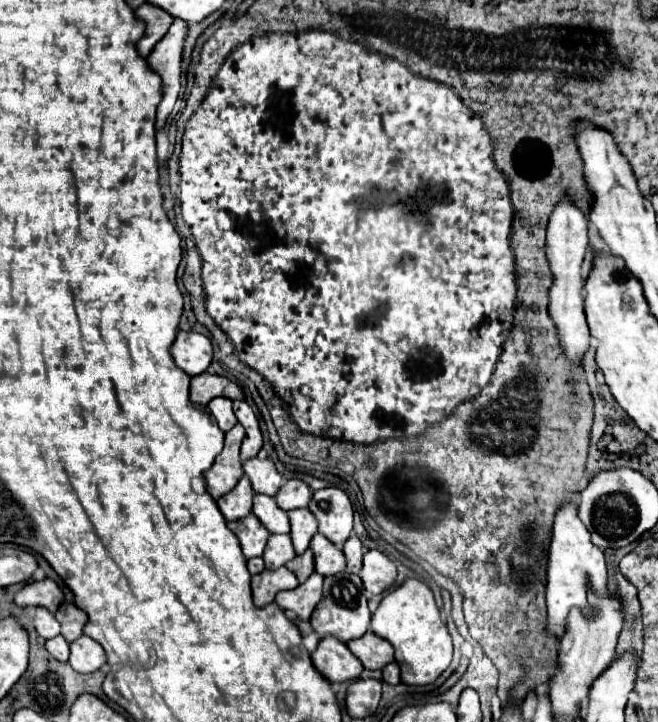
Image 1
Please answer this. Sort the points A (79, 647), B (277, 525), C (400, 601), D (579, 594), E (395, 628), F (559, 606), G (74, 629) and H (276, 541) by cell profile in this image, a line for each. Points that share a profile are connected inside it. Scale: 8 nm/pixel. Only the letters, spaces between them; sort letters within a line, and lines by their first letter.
A
B
C E
D F
G
H

